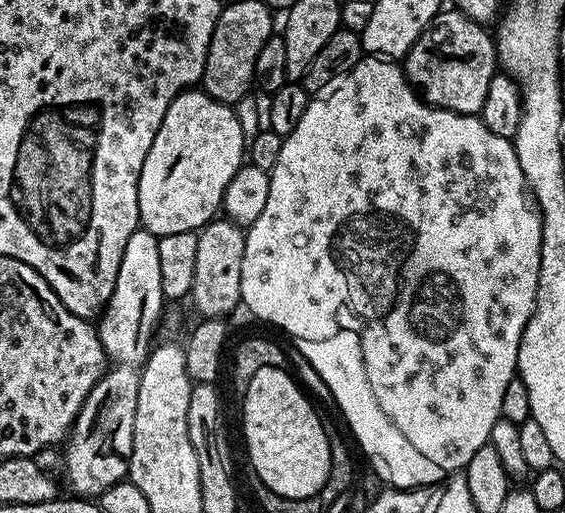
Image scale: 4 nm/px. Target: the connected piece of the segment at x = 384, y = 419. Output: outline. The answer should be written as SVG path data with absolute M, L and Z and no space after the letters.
M334 335L334 339L328 341L313 341L309 348L314 353L314 369L318 372L319 379L330 388L343 419L350 424L359 447L366 452L366 457L380 480L387 481L387 486L395 489L409 490L446 480L447 477L434 463L416 453L392 427L398 421L386 411L382 401L374 401L370 391L376 389L368 389L362 373L362 367L368 365L368 355L360 339L352 335Z

